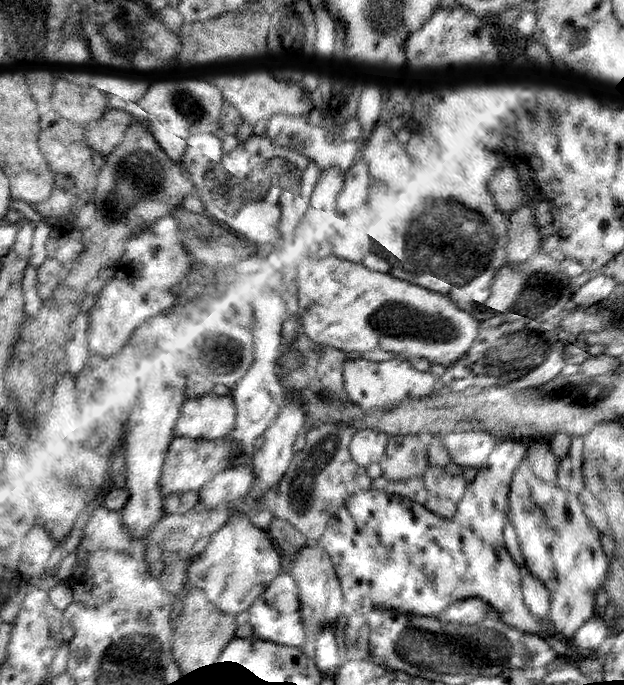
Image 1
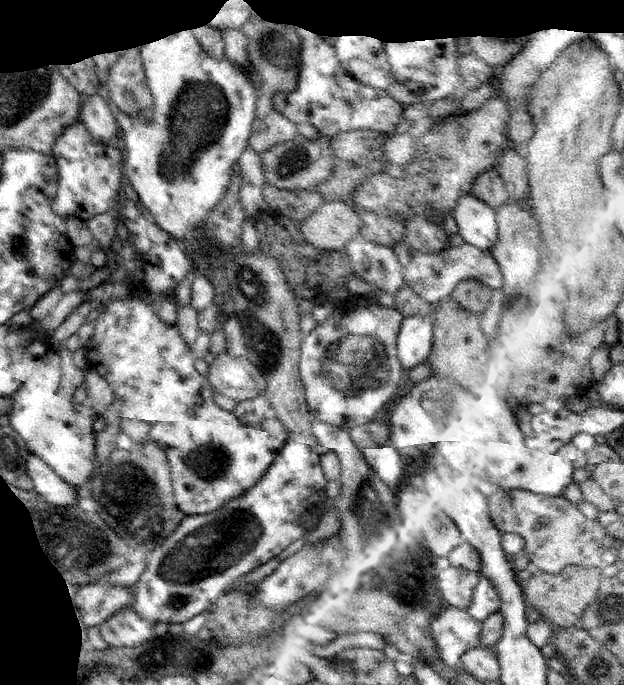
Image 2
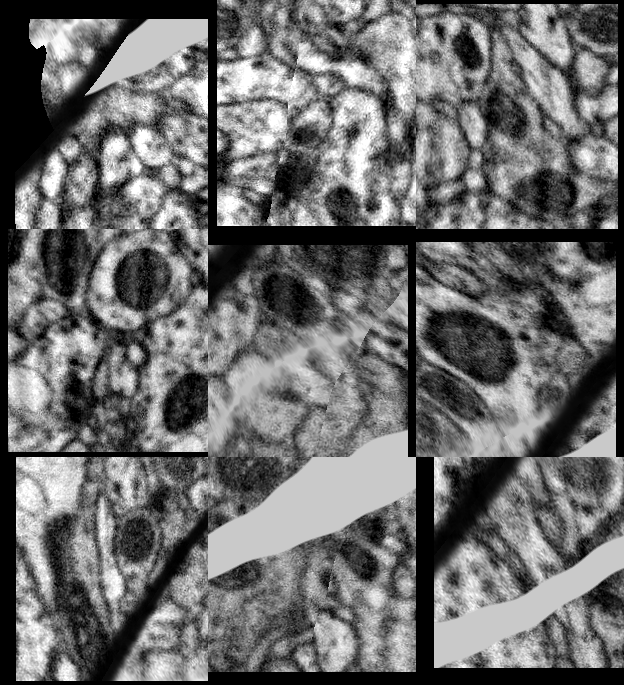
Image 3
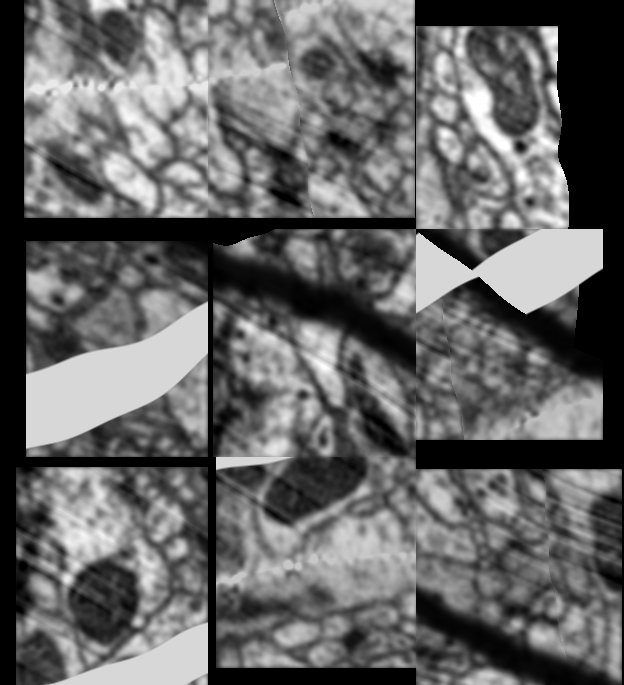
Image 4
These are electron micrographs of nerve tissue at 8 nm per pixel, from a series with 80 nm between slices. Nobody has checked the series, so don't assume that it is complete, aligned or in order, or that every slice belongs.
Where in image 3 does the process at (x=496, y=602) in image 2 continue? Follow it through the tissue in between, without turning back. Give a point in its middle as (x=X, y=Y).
(x=259, y=127)

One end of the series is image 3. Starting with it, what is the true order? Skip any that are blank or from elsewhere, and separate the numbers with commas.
3, 1, 4, 2

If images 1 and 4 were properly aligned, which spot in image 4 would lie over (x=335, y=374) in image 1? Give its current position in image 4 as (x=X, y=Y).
(x=405, y=525)

